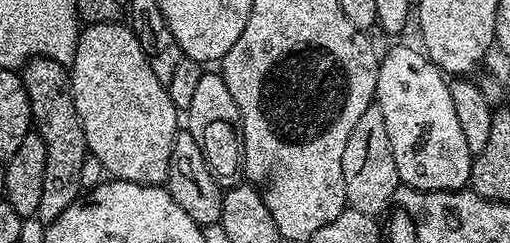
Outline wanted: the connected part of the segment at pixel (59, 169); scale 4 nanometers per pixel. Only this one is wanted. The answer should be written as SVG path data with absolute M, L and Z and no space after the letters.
M28 59L21 71L25 93L31 106L34 130L45 141L45 186L41 189L41 205L37 216L40 224L53 222L65 209L73 206L81 195L81 164L88 155L87 142L75 102L71 96L71 77L64 64L52 59Z

